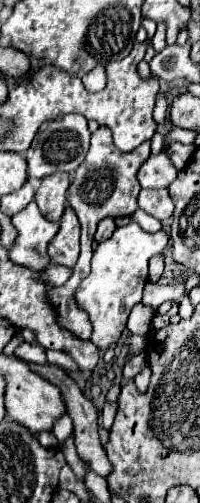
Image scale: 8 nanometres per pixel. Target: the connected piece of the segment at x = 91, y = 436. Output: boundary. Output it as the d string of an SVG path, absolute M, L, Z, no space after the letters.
M30 365L32 367L32 371L36 371L36 373L40 373L44 379L48 379L50 383L54 383L58 389L60 389L60 393L62 393L62 397L64 397L64 401L66 401L66 407L68 407L68 415L72 417L72 421L74 421L74 443L76 443L76 451L78 451L78 455L80 455L80 459L88 465L88 469L90 471L94 471L96 475L100 475L100 477L108 477L110 473L112 473L112 463L108 461L108 457L106 457L106 451L104 451L104 447L102 447L102 443L100 443L100 437L98 437L98 411L96 411L96 407L94 407L94 403L88 399L88 397L84 397L82 395L82 391L78 389L78 385L60 369L60 367L56 367L56 365Z

